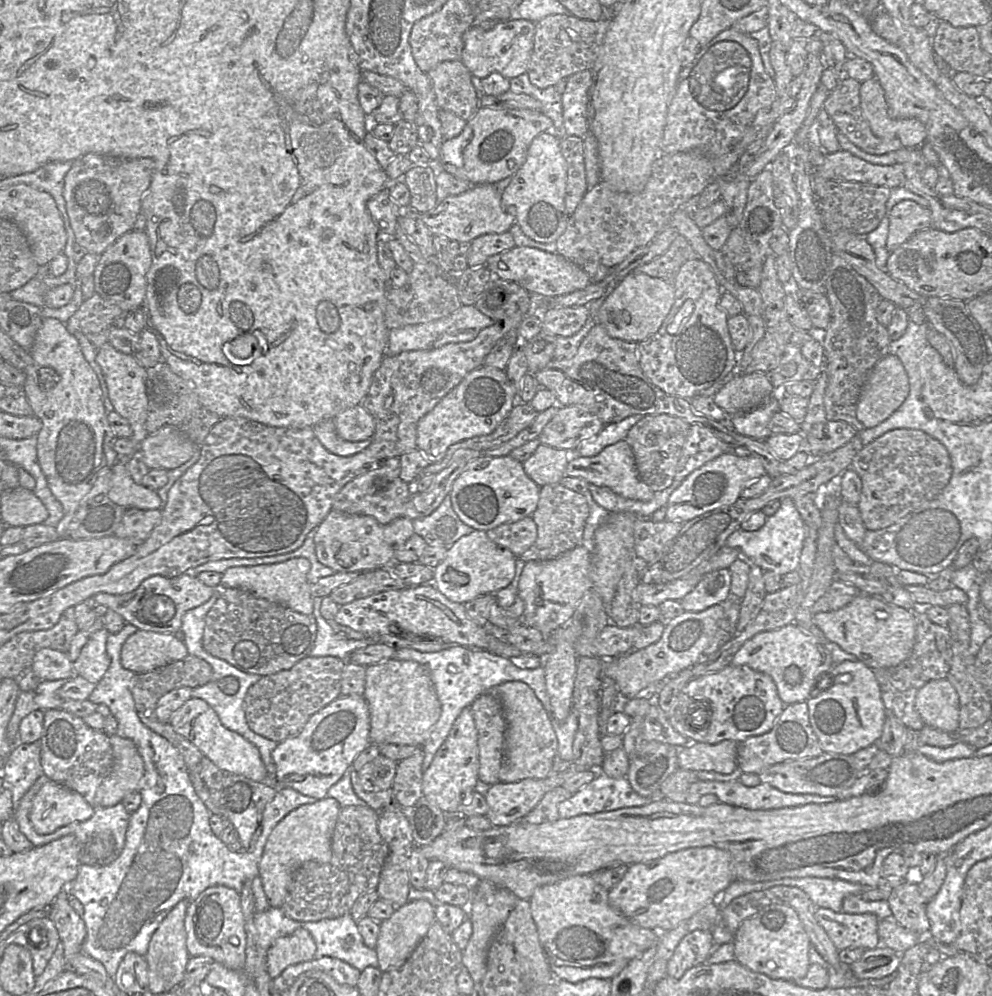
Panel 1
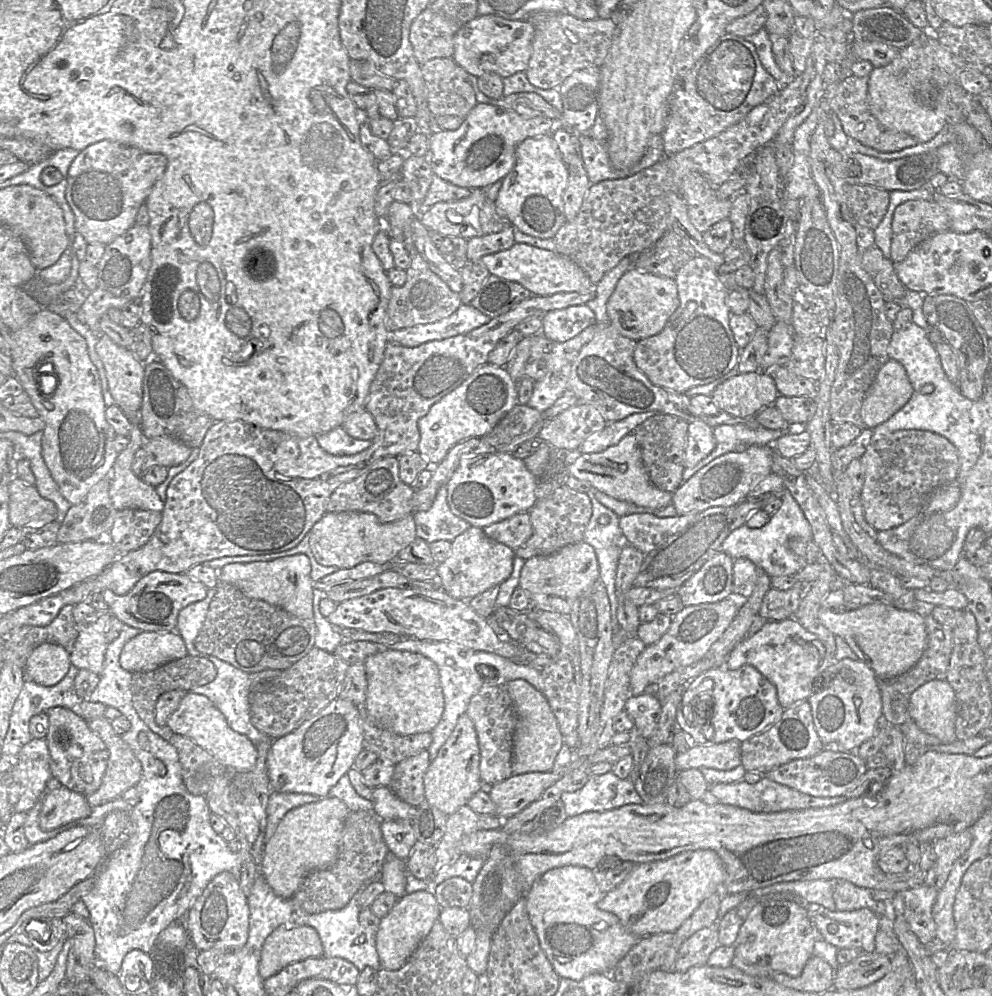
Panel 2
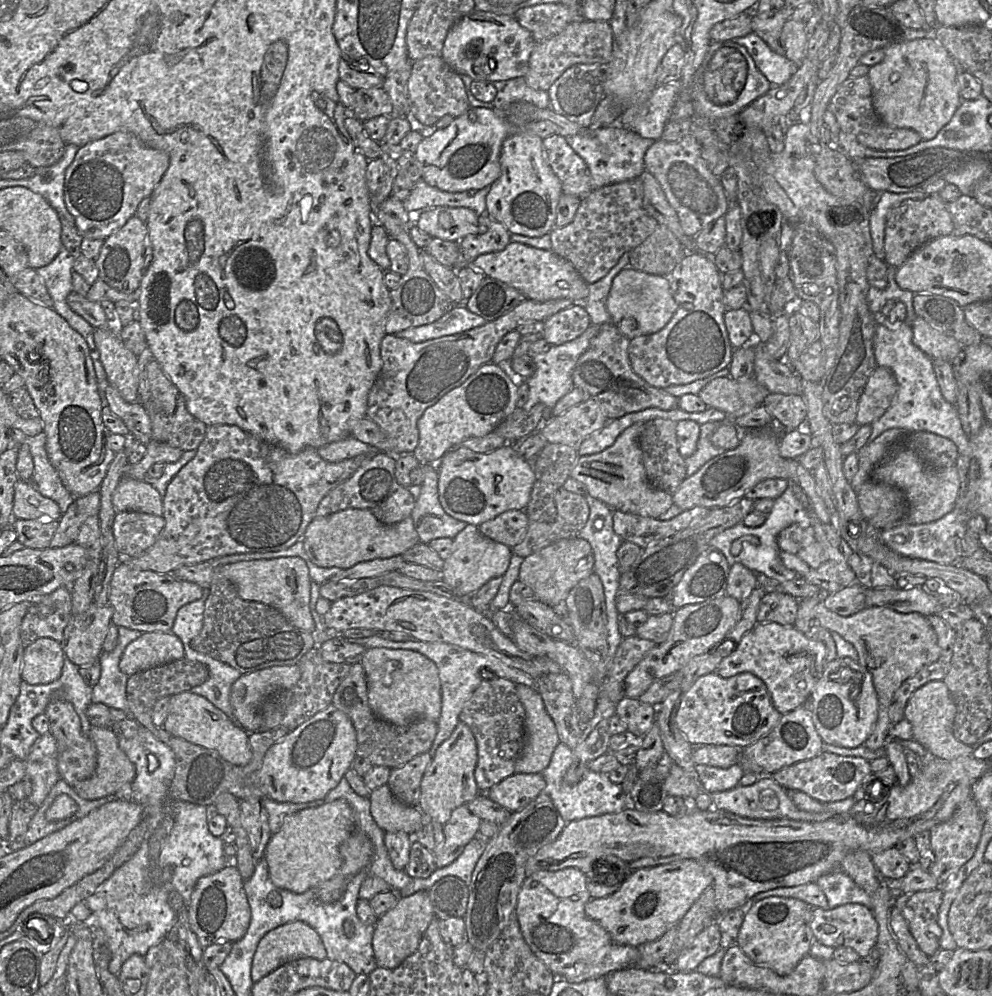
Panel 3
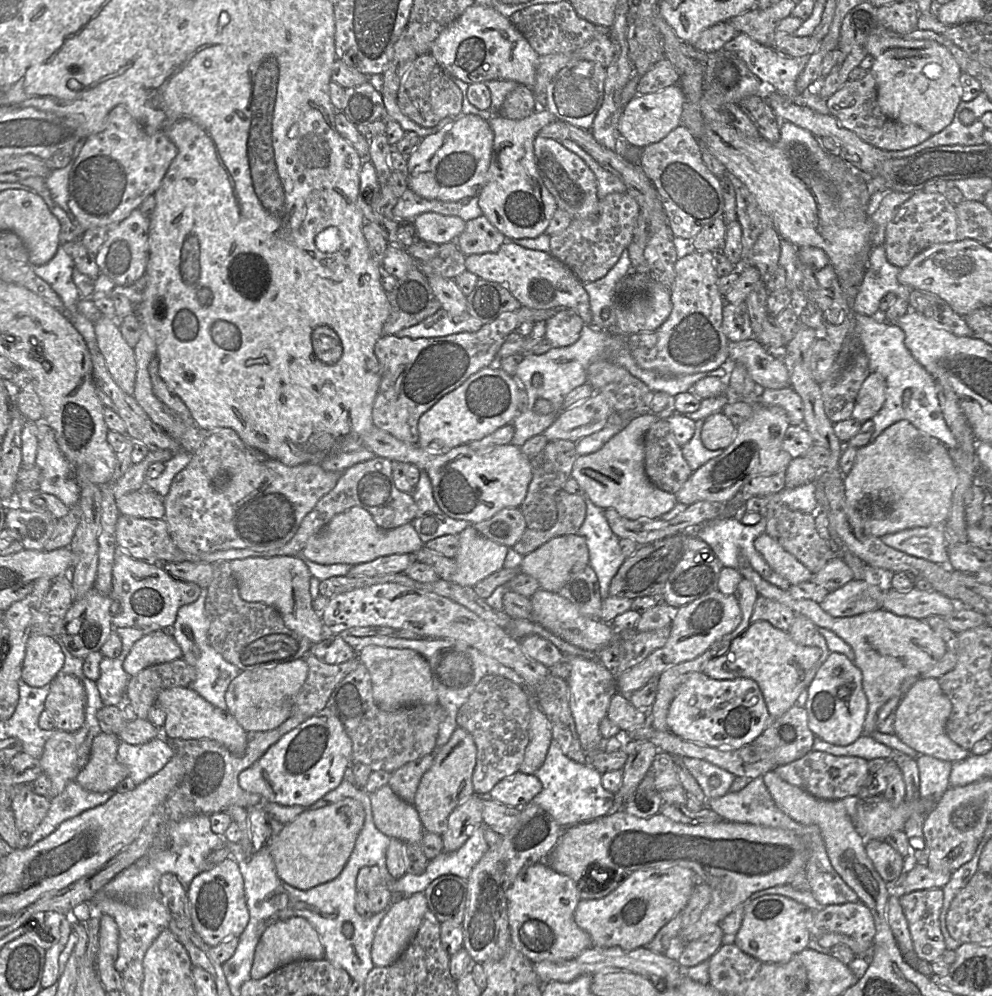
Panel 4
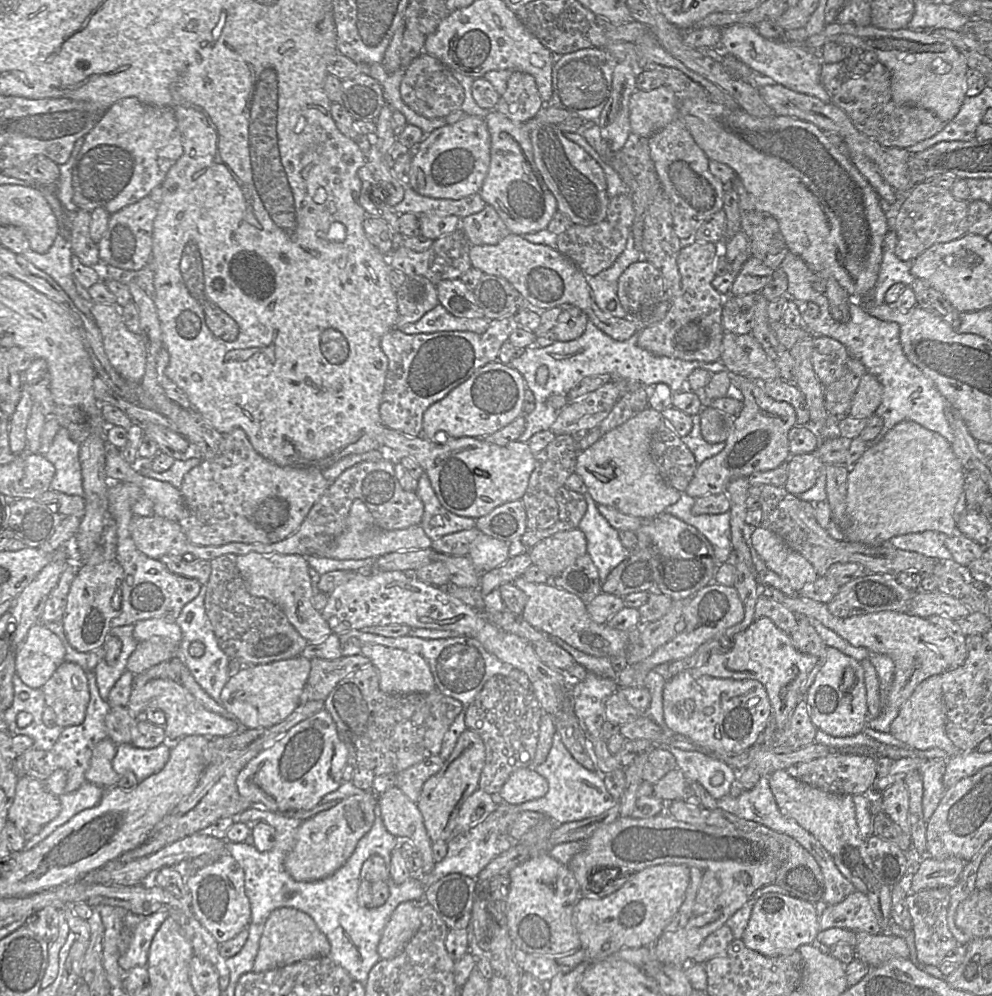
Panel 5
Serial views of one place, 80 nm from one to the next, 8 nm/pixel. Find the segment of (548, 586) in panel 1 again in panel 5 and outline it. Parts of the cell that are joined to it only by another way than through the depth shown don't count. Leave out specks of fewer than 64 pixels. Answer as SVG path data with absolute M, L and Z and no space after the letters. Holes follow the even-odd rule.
M579 528L555 533L528 551L532 564L548 574L551 579L560 575L586 553L586 537Z

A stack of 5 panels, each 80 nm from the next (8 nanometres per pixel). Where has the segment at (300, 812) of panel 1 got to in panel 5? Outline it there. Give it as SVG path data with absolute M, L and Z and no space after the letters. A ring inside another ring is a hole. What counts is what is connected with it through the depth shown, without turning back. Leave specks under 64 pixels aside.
M363 791L304 820L298 828L294 847L284 859L286 872L298 882L317 881L335 873L352 855L359 840L370 831L377 804L378 796L374 792Z

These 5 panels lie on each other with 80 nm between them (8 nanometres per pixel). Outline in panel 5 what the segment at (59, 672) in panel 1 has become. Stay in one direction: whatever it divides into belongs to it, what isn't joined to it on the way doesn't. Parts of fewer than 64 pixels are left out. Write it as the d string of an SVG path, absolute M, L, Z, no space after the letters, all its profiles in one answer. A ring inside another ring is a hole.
M35 623L15 654L16 674L30 688L42 688L65 661L59 637L44 623Z

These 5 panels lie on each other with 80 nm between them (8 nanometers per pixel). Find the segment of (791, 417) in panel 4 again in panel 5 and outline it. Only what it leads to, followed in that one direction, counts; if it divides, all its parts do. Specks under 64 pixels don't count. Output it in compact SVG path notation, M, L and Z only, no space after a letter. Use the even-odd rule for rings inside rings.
M781 377L761 383L766 395L776 401L784 401L793 406L796 412L796 423L810 425L809 409L801 390L793 382L787 382Z

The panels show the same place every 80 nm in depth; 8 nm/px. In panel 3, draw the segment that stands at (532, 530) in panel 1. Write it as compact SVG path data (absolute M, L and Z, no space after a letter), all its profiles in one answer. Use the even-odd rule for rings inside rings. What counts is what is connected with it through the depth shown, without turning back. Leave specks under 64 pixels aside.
M508 510L477 527L482 535L512 548L525 537L528 522L523 510Z

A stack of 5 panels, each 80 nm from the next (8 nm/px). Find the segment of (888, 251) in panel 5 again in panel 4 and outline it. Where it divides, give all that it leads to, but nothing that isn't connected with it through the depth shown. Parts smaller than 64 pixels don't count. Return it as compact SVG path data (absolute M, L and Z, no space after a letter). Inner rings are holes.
M884 244L873 246L868 260L868 268L853 303L854 313L878 317L881 300L888 293L894 293L898 298L909 302L909 296L913 289L899 283L898 274L901 269L888 261Z

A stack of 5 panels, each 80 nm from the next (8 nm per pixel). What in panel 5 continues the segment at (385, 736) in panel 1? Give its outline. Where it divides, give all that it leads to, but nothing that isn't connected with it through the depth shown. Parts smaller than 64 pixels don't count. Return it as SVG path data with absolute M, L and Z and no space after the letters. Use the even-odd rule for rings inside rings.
M362 644L361 654L377 668L379 687L386 694L405 695L437 690L428 663L419 654L379 644Z

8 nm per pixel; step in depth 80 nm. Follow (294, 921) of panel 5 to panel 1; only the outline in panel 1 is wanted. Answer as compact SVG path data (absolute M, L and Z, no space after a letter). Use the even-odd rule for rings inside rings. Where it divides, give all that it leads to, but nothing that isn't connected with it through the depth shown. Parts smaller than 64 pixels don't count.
M303 928L288 936L275 939L267 951L266 967L272 979L279 976L288 966L314 959L316 943Z

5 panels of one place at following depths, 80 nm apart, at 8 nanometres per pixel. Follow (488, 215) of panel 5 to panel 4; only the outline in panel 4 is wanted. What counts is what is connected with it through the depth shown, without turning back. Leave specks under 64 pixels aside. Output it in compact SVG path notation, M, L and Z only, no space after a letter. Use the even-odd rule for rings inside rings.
M485 215L466 222L457 244L467 257L472 254L496 252L507 241L507 237Z

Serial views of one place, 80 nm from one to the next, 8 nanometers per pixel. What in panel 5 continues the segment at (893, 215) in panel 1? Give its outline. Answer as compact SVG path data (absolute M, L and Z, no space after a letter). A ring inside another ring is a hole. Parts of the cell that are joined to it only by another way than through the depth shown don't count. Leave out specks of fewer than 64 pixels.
M928 182L915 184L906 193L906 198L895 218L896 256L902 261L914 261L932 245L950 242L967 234L968 204L967 201L956 199L948 189Z

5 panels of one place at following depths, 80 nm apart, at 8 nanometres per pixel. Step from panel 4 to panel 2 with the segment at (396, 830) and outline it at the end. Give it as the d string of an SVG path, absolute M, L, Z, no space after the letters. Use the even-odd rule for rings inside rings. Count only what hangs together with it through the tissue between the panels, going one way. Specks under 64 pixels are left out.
M389 787L373 789L373 812L382 821L411 821L416 815L416 808L400 800Z

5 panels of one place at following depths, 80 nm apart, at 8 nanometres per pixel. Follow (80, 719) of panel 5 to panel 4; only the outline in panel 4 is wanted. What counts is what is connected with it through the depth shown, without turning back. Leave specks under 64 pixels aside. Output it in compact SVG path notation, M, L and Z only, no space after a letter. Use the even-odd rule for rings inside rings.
M60 673L51 681L45 709L51 715L55 729L66 732L79 730L85 722L86 691L82 682Z

